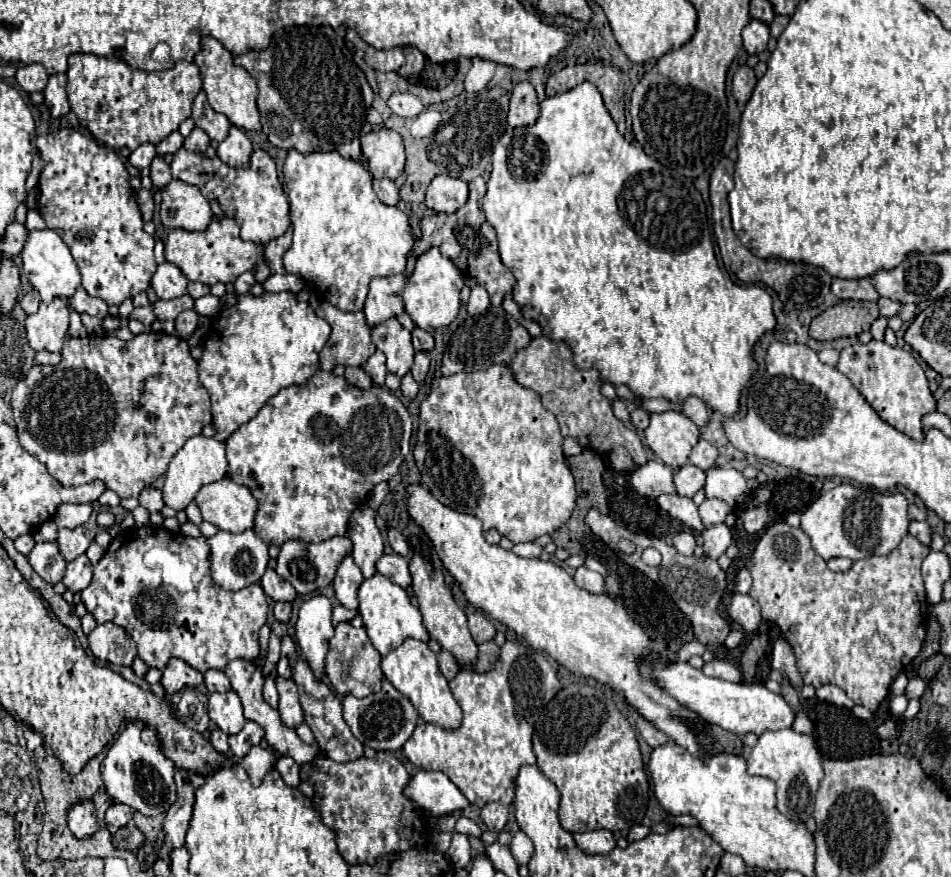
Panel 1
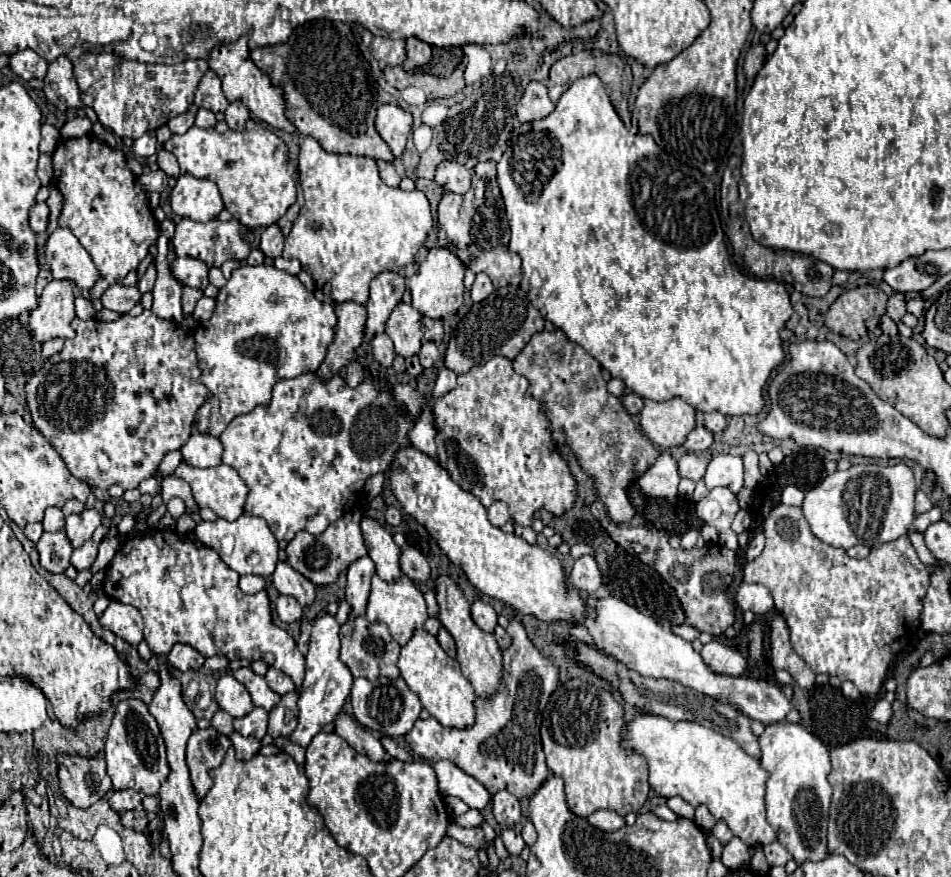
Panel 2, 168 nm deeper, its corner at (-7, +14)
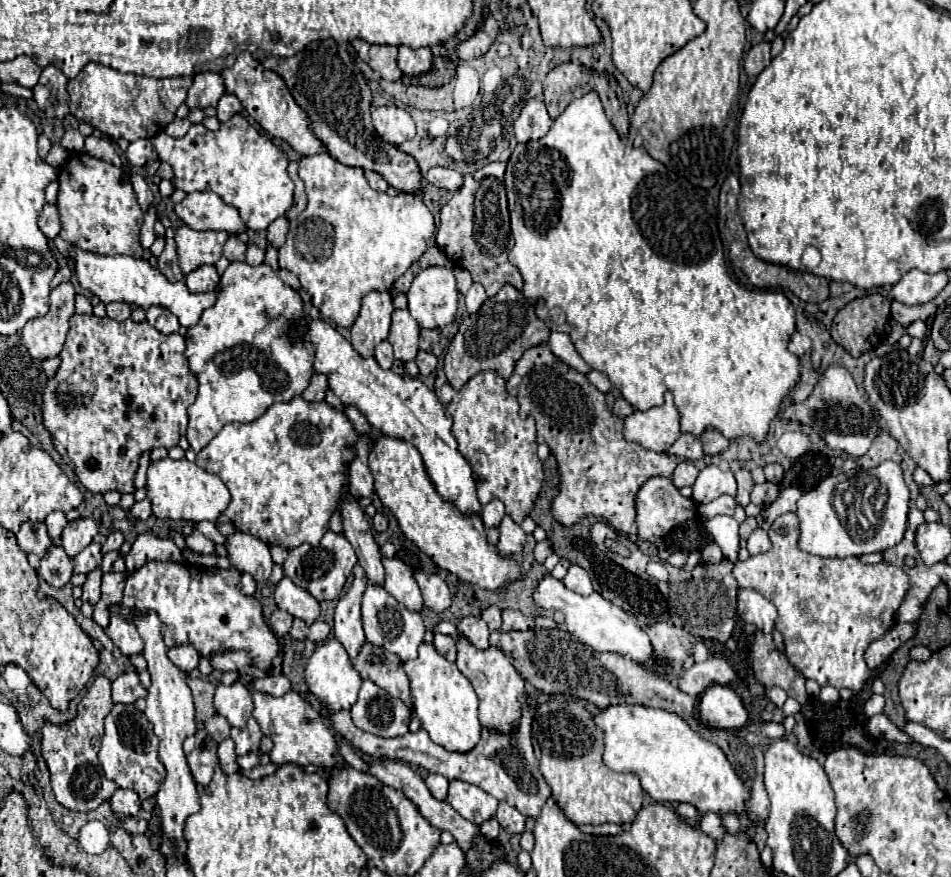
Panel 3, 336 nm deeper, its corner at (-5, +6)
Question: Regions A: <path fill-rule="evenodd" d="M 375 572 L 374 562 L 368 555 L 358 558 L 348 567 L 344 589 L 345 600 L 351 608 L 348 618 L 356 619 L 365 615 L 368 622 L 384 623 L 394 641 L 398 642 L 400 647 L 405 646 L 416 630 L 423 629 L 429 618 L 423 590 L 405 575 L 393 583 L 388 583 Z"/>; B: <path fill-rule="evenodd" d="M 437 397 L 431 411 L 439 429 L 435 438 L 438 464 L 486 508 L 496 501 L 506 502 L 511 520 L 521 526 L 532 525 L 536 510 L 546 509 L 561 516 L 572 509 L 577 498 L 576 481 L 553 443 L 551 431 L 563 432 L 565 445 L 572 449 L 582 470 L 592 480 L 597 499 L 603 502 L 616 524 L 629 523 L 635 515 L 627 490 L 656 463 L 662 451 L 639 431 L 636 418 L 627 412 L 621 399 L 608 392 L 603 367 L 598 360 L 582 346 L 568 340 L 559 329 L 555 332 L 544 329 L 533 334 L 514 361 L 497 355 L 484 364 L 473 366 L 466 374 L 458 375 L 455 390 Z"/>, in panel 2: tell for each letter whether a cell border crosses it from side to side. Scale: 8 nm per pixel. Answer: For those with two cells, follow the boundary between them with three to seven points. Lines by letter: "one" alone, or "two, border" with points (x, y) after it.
A: two, border (375, 573), (370, 578), (370, 591), (367, 597), (365, 614)
B: two, border (512, 361), (512, 368), (527, 379), (528, 386), (525, 392), (539, 403), (551, 430)

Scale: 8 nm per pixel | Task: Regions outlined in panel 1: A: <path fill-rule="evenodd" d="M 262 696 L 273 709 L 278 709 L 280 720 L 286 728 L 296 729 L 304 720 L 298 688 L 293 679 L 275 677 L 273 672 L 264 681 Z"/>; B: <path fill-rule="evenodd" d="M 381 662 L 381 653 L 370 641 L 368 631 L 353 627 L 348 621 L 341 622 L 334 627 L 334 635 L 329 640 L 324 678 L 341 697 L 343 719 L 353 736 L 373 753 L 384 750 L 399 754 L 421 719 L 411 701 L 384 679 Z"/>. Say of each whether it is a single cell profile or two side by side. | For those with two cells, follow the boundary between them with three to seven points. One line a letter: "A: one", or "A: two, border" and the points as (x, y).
A: two, border (271, 675), (278, 691), (278, 708)
B: two, border (383, 678), (377, 691), (369, 693), (364, 697), (356, 697), (349, 693), (341, 698)

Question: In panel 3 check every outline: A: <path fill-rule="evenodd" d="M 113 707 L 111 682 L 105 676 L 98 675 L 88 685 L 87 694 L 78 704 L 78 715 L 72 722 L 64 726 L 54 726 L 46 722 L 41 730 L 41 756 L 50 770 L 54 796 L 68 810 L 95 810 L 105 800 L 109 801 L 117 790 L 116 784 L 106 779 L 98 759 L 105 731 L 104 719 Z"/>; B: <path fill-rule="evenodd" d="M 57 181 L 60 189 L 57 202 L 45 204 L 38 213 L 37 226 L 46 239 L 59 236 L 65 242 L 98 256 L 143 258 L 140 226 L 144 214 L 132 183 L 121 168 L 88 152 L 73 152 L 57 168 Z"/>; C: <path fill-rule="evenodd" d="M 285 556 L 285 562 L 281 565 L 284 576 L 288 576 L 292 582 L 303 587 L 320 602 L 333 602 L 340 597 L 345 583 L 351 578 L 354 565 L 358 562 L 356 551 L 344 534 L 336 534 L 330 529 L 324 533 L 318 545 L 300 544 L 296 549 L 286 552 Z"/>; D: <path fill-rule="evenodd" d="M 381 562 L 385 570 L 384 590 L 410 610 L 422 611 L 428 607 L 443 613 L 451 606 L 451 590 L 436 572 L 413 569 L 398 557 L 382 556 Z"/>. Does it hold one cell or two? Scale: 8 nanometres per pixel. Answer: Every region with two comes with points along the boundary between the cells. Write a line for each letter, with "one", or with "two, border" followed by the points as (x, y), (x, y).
A: one
B: two, border (55, 203), (60, 223), (58, 235)
C: one
D: two, border (413, 569), (412, 577), (419, 588), (420, 596), (425, 606)

